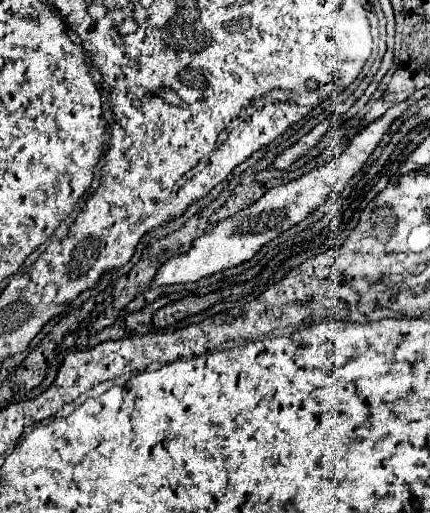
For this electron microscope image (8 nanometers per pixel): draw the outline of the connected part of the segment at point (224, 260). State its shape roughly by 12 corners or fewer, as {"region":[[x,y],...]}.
{"region":[[385,112],[323,166],[219,220],[153,286],[237,266],[341,192],[391,122]]}

